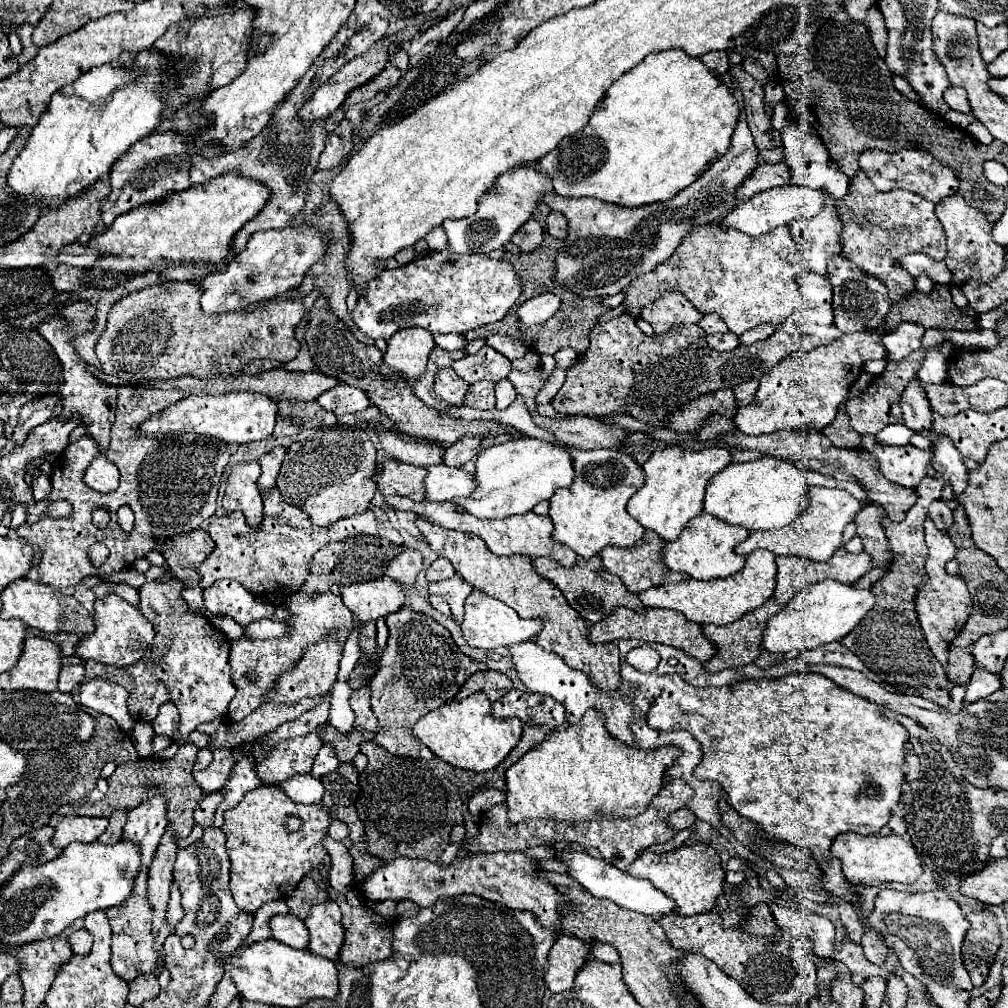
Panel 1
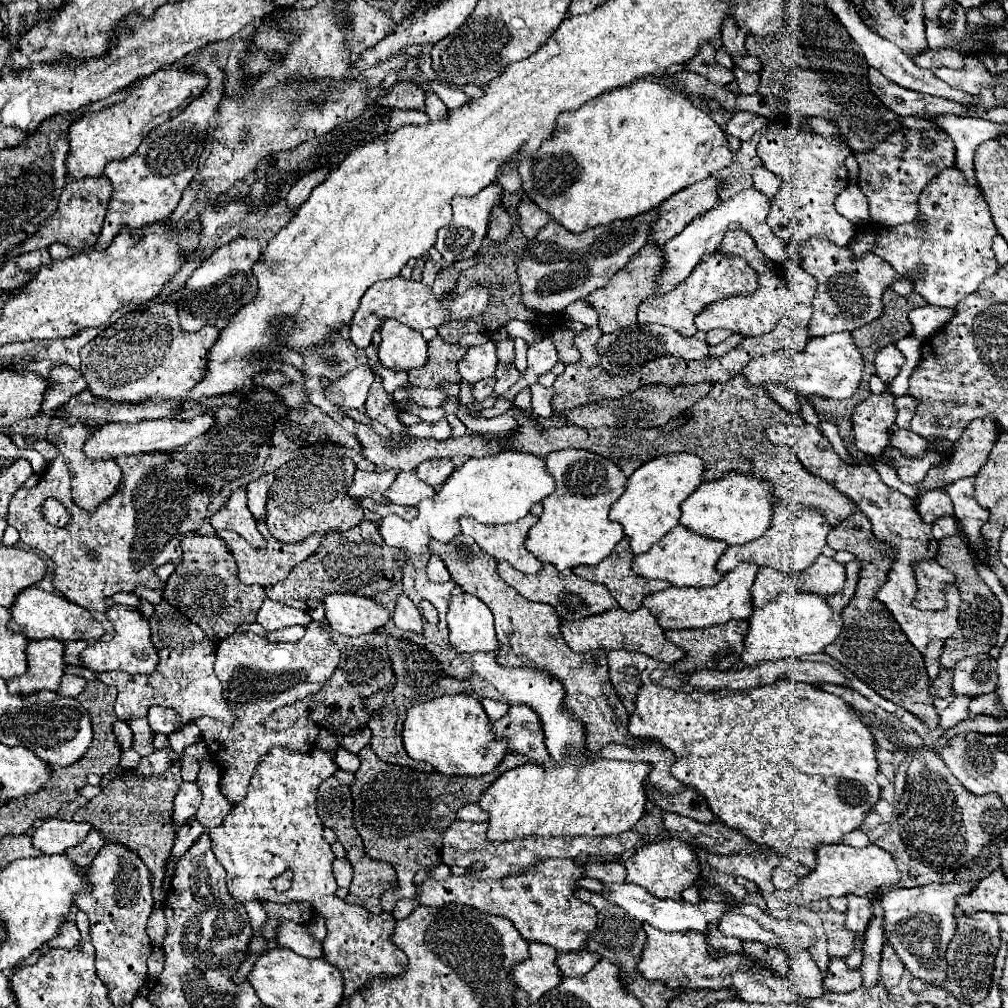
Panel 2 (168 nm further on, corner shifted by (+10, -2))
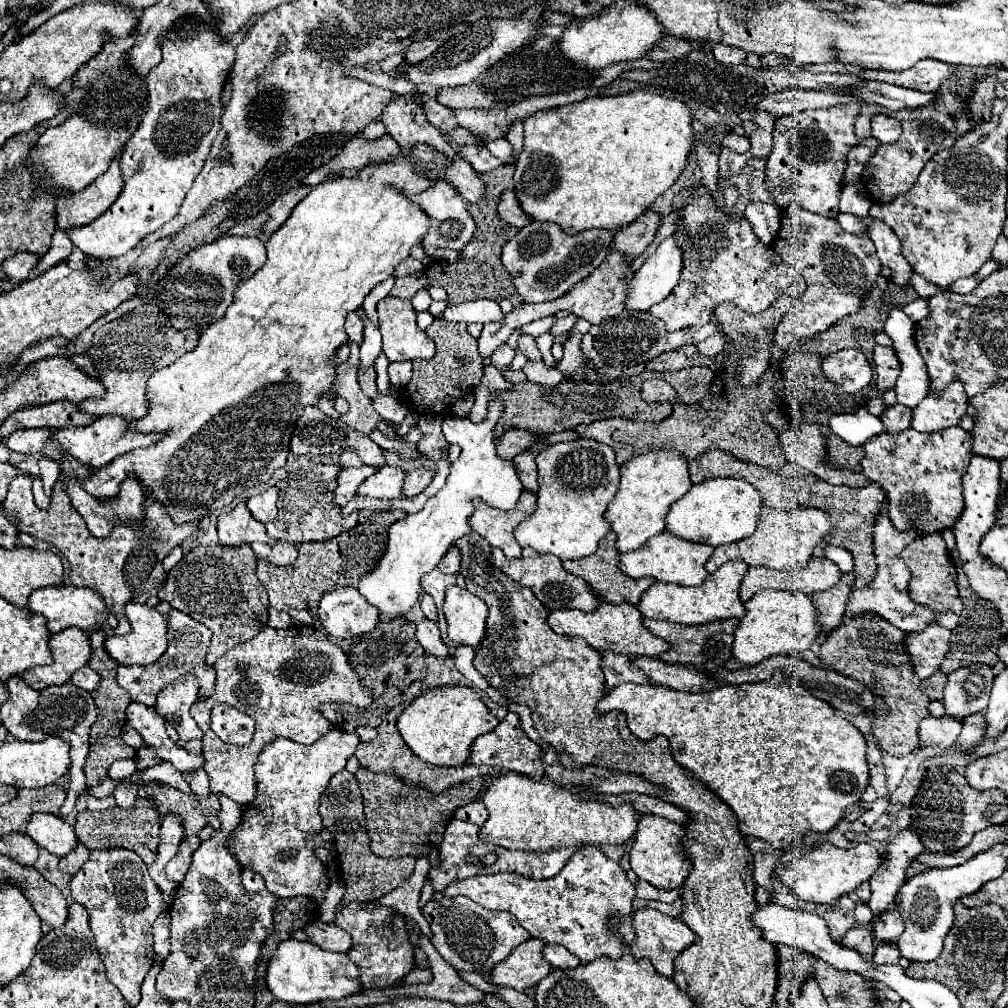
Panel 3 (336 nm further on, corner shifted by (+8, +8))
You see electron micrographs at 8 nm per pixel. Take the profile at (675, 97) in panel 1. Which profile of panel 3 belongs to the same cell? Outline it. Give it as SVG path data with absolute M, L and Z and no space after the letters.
M645 89L611 97L591 97L581 103L533 113L525 119L525 145L515 163L513 177L523 211L537 221L553 221L571 235L591 227L617 229L629 225L685 171L689 153L697 143L691 123L693 111L683 101Z

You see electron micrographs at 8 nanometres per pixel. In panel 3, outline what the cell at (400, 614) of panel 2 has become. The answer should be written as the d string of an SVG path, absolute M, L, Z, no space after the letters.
M423 619L421 623L417 623L417 639L419 639L421 647L431 655L435 655L439 659L445 659L449 655L447 645L441 641L441 633L439 633L437 623L433 623L429 619Z

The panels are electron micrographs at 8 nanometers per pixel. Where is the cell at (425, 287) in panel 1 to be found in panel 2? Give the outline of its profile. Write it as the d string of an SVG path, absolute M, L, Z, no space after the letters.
M389 279L389 281L379 281L375 283L361 299L359 309L353 315L353 323L351 323L351 343L359 349L365 349L371 343L371 335L373 331L385 321L385 319L397 319L399 323L415 329L415 331L423 331L427 327L439 327L447 321L459 321L459 319L469 319L479 315L481 311L487 309L489 303L489 291L483 285L475 285L469 291L465 291L459 297L449 297L445 295L443 301L439 301L439 295L433 295L427 287L423 287L421 281L413 281L413 279Z

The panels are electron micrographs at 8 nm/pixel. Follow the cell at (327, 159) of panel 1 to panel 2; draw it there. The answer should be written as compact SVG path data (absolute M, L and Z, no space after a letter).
M321 167L321 169L313 171L313 173L301 177L301 179L291 187L291 191L287 193L287 207L289 207L289 209L299 209L299 207L305 203L305 199L309 197L309 193L311 193L319 183L323 183L323 181L327 179L327 173L329 173L329 169L327 169L327 167Z

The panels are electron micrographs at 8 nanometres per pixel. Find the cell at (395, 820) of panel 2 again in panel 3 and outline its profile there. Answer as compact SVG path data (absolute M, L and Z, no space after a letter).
M359 767L355 777L359 781L363 795L367 835L371 837L371 851L379 857L405 857L405 855L427 857L431 867L439 867L441 863L439 845L447 823L453 819L455 809L475 801L489 781L489 777L475 777L469 783L453 785L443 793L435 795L425 787L407 783L401 775L393 771L373 773L369 769Z

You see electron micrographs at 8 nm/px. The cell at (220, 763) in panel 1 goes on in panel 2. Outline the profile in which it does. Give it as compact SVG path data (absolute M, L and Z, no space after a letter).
M183 783L179 793L175 795L175 807L173 807L173 815L171 815L173 827L179 829L183 823L193 819L199 805L201 805L201 791L199 791L197 783Z

